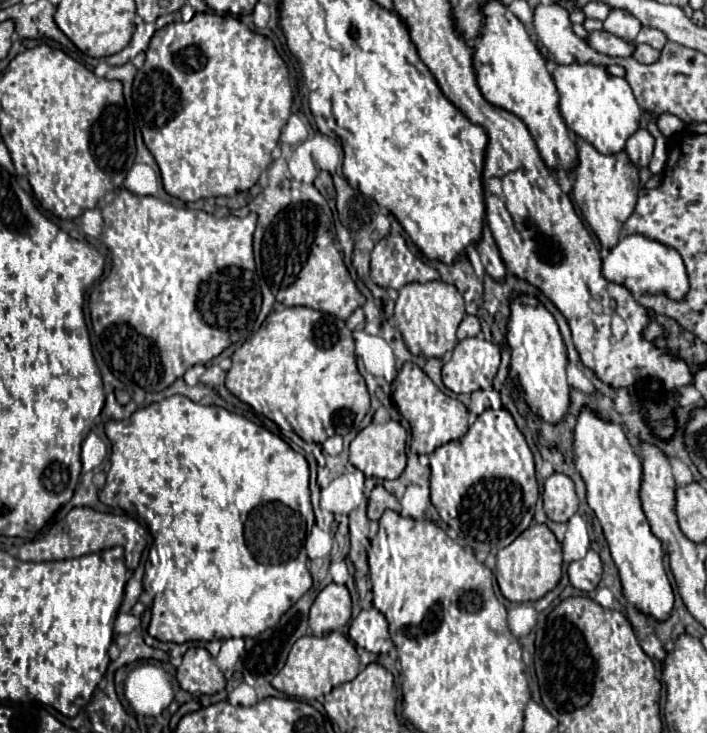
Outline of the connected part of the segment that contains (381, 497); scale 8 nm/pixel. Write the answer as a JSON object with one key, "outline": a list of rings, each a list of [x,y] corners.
{"outline":[[[374,486],[374,490],[370,492],[370,498],[368,498],[368,518],[370,520],[378,520],[382,516],[382,512],[390,508],[390,510],[400,510],[400,502],[384,490],[384,486]]]}

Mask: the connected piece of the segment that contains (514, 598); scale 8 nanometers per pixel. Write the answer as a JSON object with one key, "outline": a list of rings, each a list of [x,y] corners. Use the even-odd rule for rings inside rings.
{"outline":[[[546,524],[524,530],[510,546],[496,554],[496,580],[510,602],[534,602],[558,586],[562,578],[562,548]]]}

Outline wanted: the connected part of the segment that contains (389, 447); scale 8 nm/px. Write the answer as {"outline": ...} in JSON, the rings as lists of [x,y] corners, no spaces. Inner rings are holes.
{"outline":[[[386,422],[386,424],[368,424],[350,444],[350,462],[364,472],[366,476],[374,476],[380,480],[394,480],[406,468],[406,430],[400,422]]]}

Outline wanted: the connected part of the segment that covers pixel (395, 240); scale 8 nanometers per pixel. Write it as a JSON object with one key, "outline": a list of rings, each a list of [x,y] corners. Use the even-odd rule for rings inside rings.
{"outline":[[[388,234],[372,250],[372,280],[382,288],[402,288],[410,282],[440,280],[440,274],[410,252],[404,238]]]}

